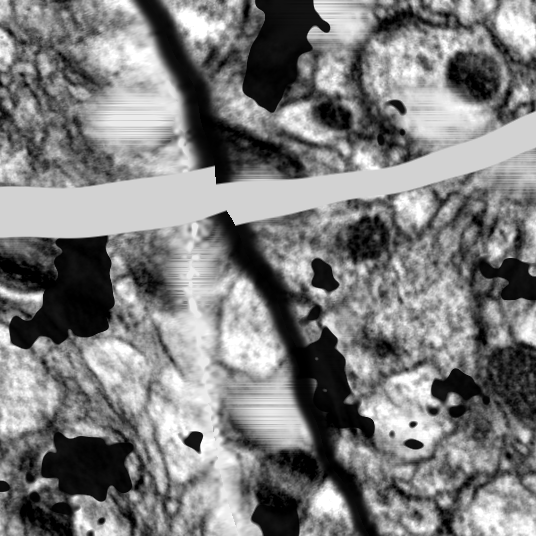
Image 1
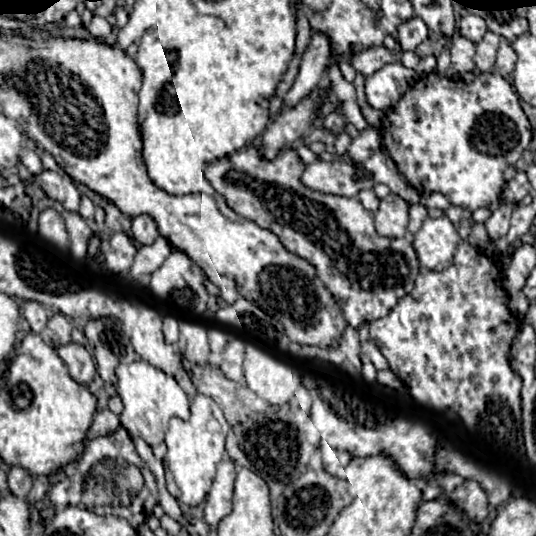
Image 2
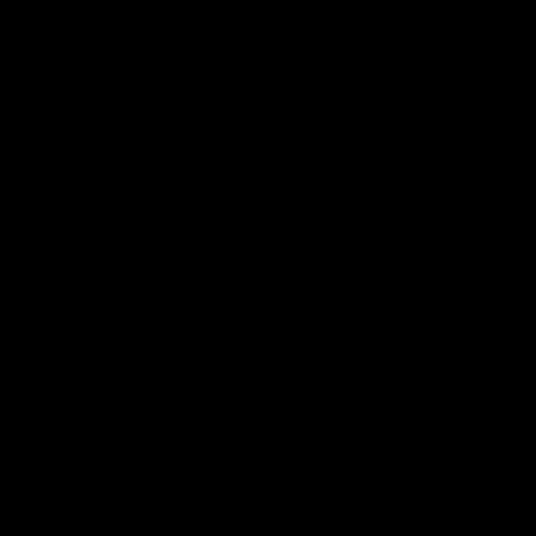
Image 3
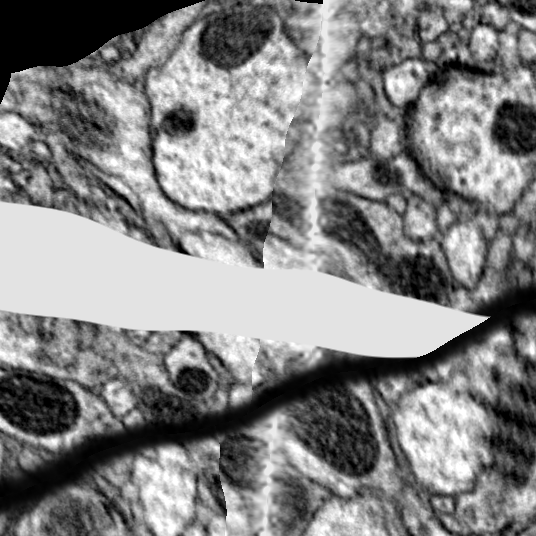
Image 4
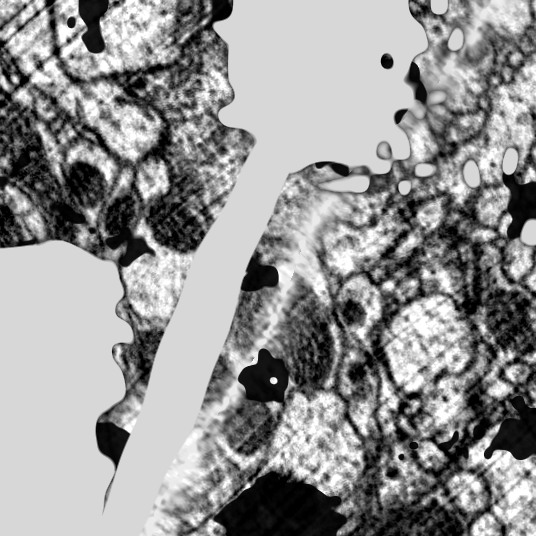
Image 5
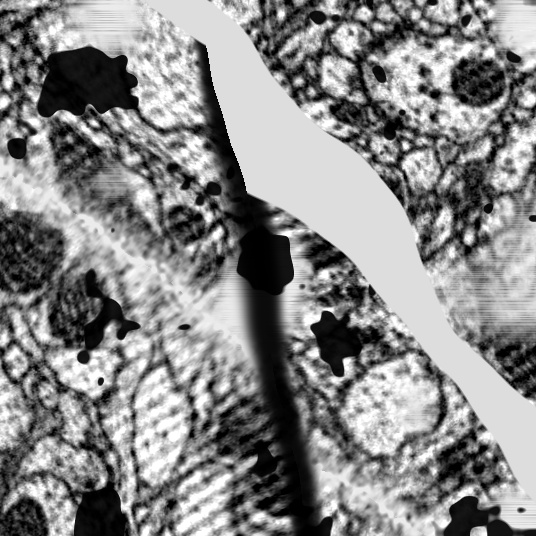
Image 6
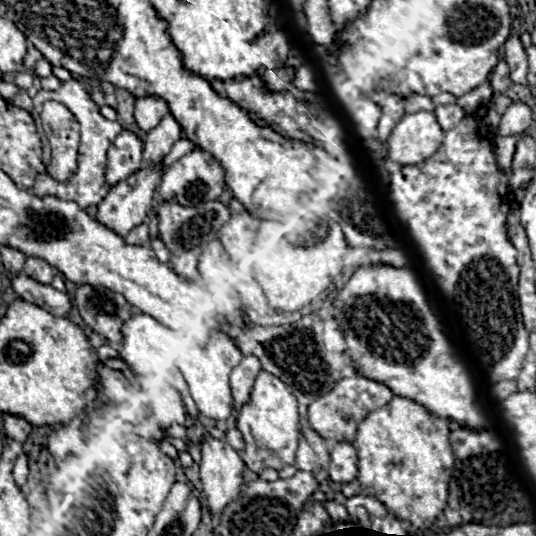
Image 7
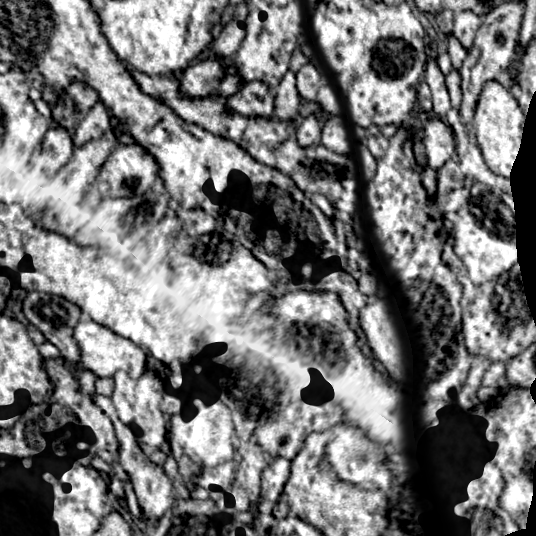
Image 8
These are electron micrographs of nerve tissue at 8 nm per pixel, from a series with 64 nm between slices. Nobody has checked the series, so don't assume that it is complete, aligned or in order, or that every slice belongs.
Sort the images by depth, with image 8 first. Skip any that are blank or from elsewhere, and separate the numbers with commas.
8, 7, 2, 4, 1, 6, 5

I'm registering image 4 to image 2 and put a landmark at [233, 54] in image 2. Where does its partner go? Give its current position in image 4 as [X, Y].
[251, 115]

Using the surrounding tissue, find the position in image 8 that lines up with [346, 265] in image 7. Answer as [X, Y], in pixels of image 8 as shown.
[265, 279]

